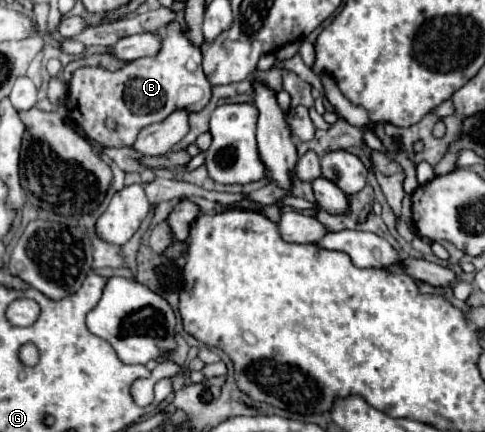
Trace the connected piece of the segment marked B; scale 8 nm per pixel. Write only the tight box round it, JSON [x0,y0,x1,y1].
[69,21,211,147]

